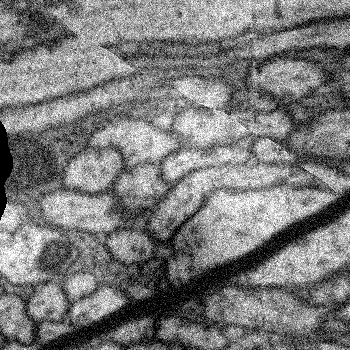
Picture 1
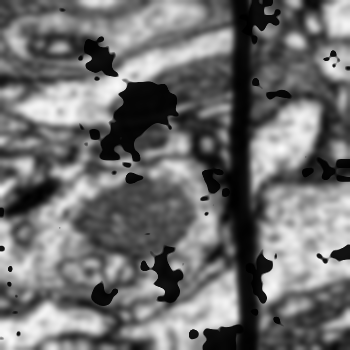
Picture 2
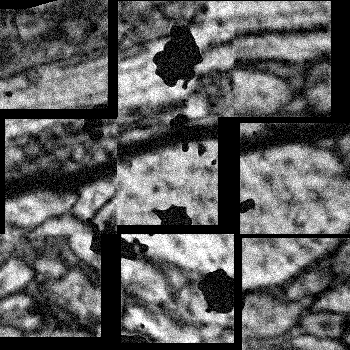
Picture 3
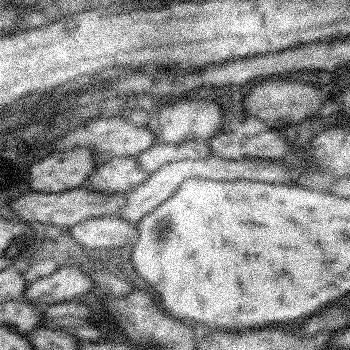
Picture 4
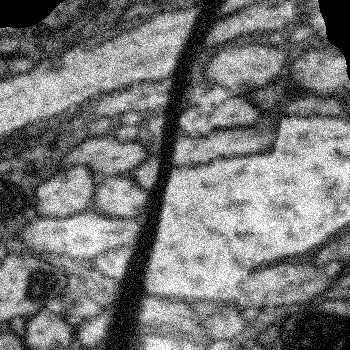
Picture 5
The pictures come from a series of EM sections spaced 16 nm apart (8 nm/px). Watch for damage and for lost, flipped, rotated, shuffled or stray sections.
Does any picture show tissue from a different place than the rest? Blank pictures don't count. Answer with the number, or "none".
2

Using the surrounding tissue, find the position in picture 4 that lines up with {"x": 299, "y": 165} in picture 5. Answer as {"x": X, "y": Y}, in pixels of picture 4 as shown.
{"x": 304, "y": 236}

